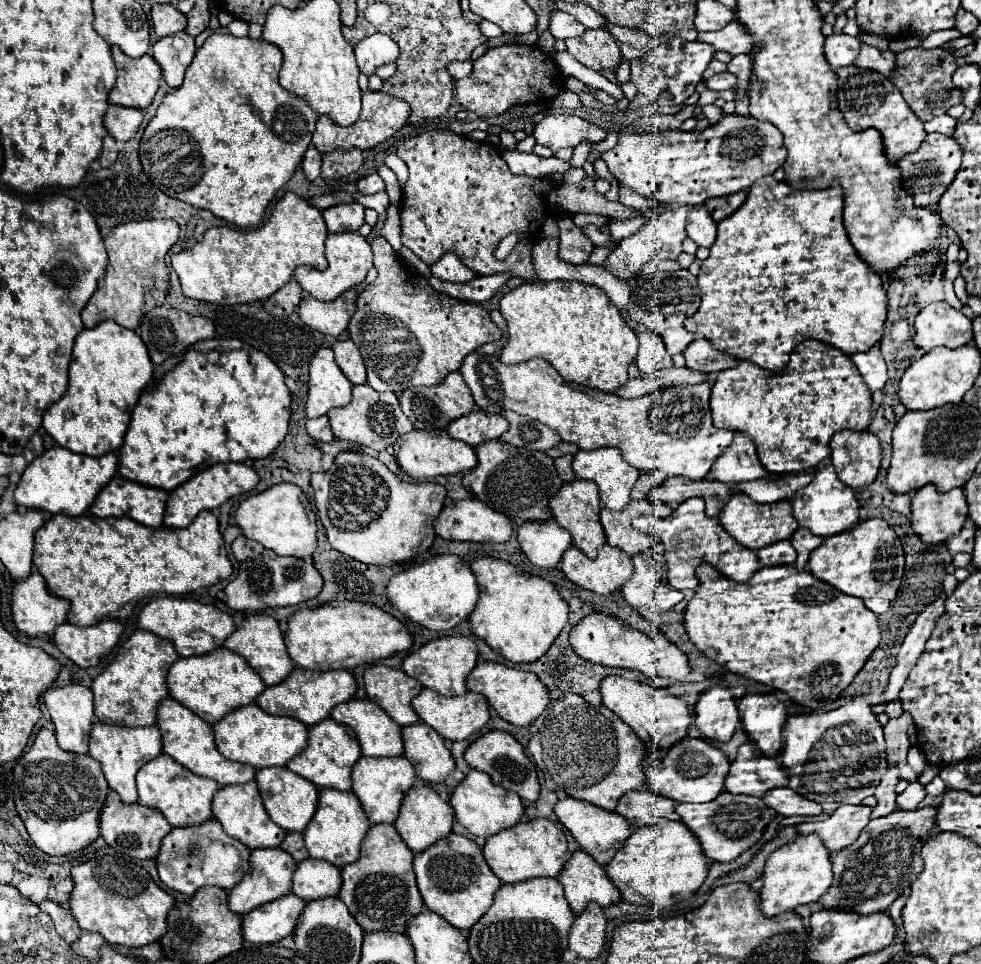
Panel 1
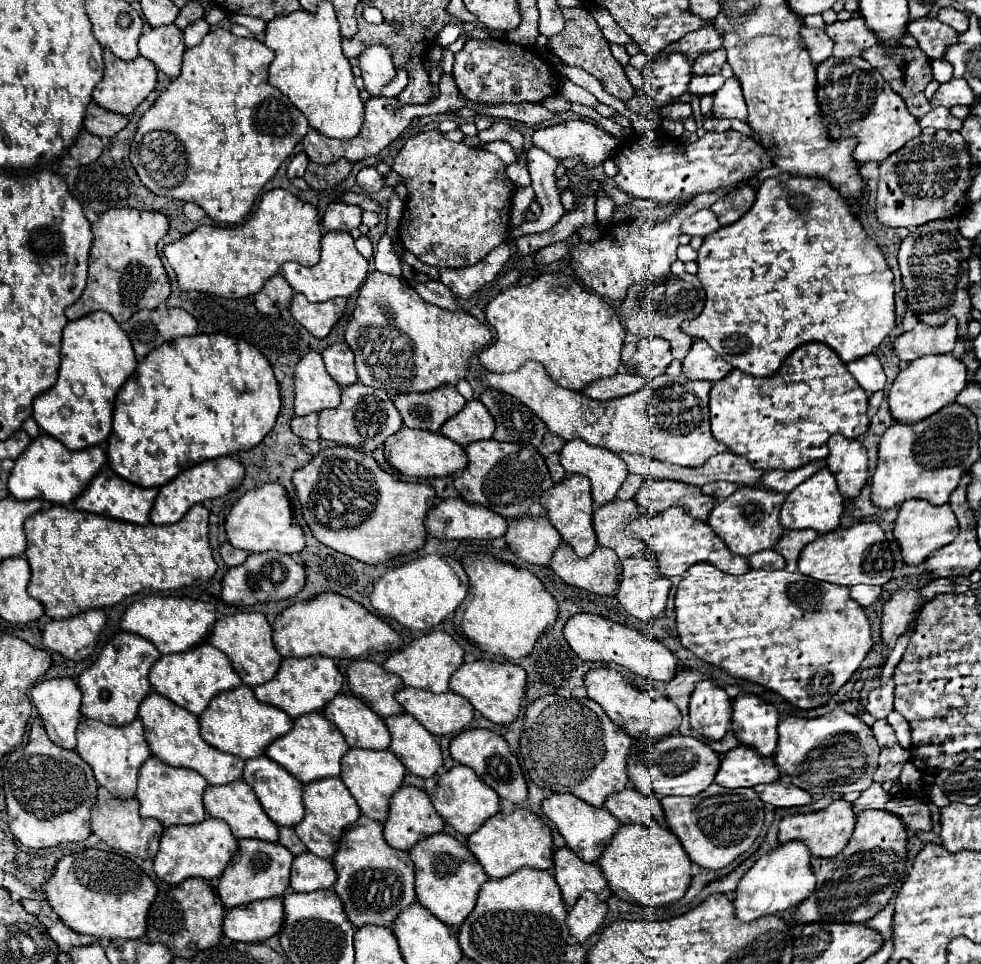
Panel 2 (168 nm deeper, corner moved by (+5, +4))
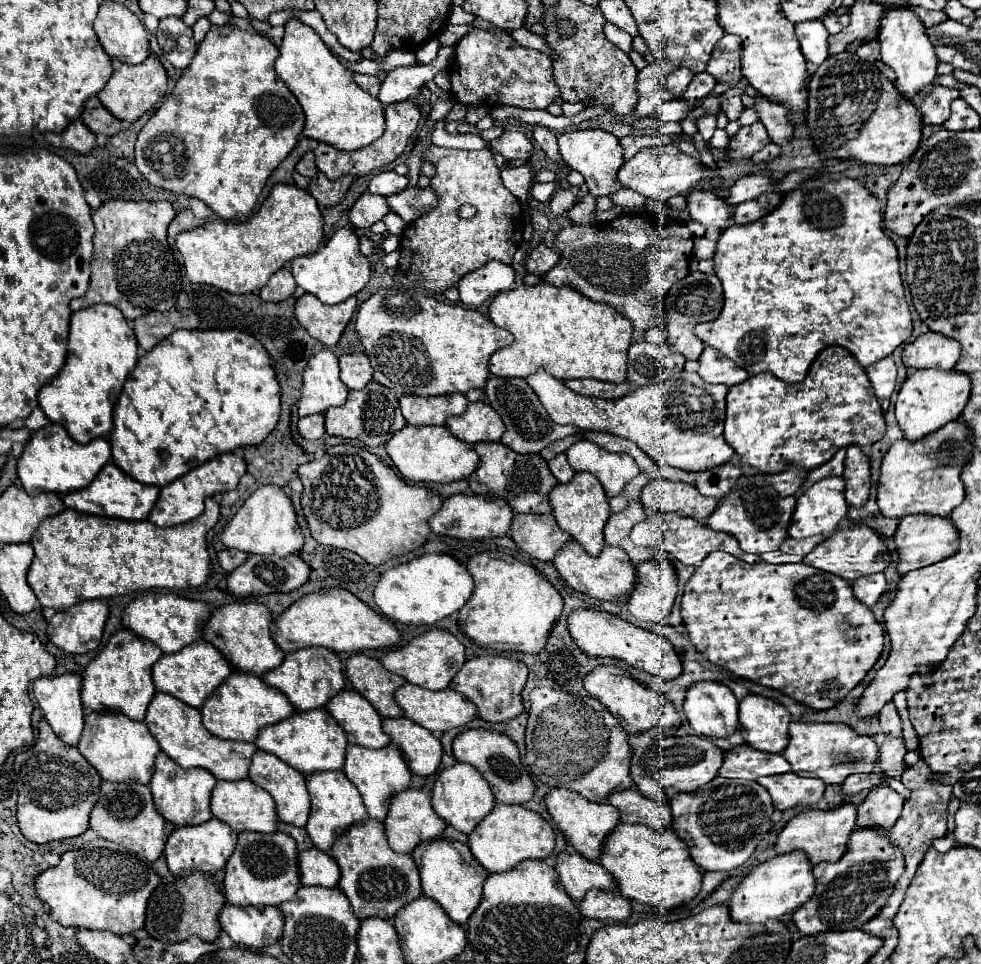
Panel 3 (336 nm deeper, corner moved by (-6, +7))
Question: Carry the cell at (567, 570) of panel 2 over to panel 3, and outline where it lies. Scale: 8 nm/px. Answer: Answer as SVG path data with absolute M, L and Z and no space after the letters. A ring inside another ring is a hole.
M568 540L562 546L562 550L554 556L552 562L560 572L560 576L564 578L564 582L576 592L582 592L586 596L592 596L598 600L624 600L624 598L630 598L634 590L636 570L622 548L606 546L598 556L590 556L582 550L582 546L576 540Z

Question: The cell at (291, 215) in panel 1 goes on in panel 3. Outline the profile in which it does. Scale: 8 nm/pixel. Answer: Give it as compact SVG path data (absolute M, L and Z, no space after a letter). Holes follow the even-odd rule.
M276 184L260 210L246 222L206 222L176 236L176 248L184 256L190 282L210 284L230 294L260 290L270 276L296 256L308 256L322 242L322 214L310 192Z

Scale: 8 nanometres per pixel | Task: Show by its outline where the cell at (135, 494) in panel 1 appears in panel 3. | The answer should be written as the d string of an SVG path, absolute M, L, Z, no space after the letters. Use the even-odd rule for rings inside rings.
M108 462L100 470L100 474L92 480L90 486L64 494L62 502L66 508L72 508L72 510L84 512L84 514L108 516L108 518L120 518L120 520L146 520L158 494L160 494L158 486L144 486L142 482L128 478L128 474L124 474L116 464Z

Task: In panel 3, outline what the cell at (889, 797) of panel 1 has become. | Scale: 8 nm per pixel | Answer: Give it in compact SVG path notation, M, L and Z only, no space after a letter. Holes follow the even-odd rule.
M880 784L872 788L866 800L858 806L856 828L890 830L900 818L902 806L904 806L904 798L892 788L888 788L886 784Z

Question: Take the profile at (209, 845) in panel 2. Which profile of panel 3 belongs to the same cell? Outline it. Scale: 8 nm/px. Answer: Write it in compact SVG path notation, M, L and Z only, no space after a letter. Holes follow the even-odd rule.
M212 818L204 824L198 826L186 826L186 828L176 828L170 838L166 840L166 848L164 848L164 856L166 856L166 864L170 868L170 872L176 878L182 876L190 876L196 870L198 872L218 872L224 868L226 858L232 854L232 848L236 846L236 832L226 826L224 822L220 822L218 818Z

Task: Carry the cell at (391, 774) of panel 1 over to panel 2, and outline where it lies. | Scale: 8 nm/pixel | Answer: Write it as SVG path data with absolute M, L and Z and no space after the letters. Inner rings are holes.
M349 749L347 755L341 761L341 779L355 797L359 809L363 815L375 819L375 821L385 821L389 813L389 799L391 795L401 787L405 777L405 767L403 763L389 751L363 751L363 749Z

